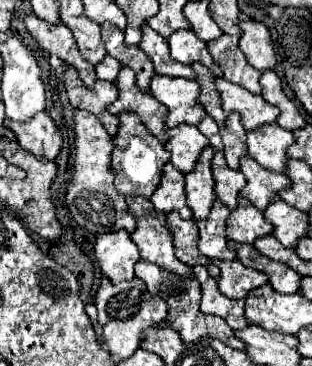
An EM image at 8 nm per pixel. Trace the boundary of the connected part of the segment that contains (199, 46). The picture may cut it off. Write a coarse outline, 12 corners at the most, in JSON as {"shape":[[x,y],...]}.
{"shape":[[190,29],[168,37],[172,57],[206,65],[216,77],[222,69],[212,61],[206,43]]}

